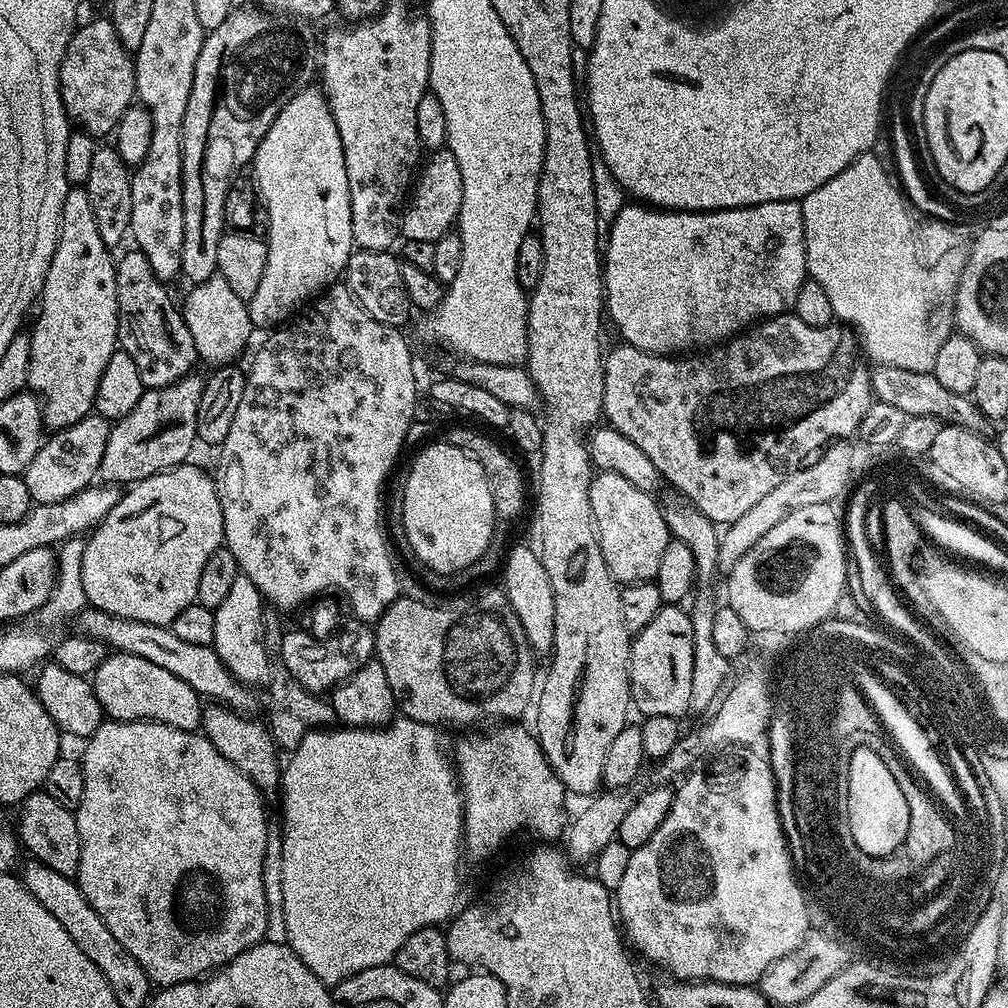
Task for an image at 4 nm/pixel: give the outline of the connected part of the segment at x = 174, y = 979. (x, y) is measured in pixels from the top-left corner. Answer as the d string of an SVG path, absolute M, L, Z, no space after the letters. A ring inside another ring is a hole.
M105 719L93 736L87 737L82 755L86 790L82 790L82 802L74 809L78 838L80 839L80 867L78 883L86 902L94 906L98 918L106 922L106 930L122 942L124 949L142 966L149 981L156 986L181 984L187 980L201 979L224 964L228 964L247 948L261 943L267 934L268 892L264 889L264 859L270 853L268 839L269 817L264 817L264 804L260 801L261 789L252 779L240 772L212 745L207 735L178 730L169 724L157 724L155 720Z

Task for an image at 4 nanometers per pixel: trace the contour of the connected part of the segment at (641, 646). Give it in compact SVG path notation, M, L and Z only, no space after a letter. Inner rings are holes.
M665 606L653 618L650 626L635 633L632 653L628 663L628 685L632 688L631 703L641 712L641 717L675 716L684 718L688 708L693 707L692 687L694 686L694 646L692 645L692 622L687 611L680 606Z

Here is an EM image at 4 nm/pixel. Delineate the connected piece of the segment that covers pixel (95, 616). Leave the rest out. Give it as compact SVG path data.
M91 606L85 607L84 611L75 617L74 624L80 627L77 629L83 635L102 641L109 649L129 652L138 658L146 658L146 662L154 662L154 666L162 666L162 670L170 670L174 678L182 678L182 682L190 685L197 696L221 700L225 709L248 714L256 704L255 698L248 693L251 691L232 676L212 646L194 646L190 642L182 642L182 638L178 638L178 634L174 634L171 627L127 620Z

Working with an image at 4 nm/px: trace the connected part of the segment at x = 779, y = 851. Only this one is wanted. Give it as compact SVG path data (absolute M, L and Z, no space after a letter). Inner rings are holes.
M763 755L760 756L744 756L741 760L724 760L721 764L716 764L713 768L708 768L705 772L696 772L692 770L683 777L682 783L684 785L679 789L675 789L670 814L666 816L662 822L662 826L658 830L654 830L654 834L644 843L640 848L632 849L632 857L630 858L630 866L626 866L626 874L622 878L622 886L618 886L614 890L614 908L618 913L619 923L622 925L622 932L625 937L632 939L632 944L645 956L648 960L653 960L660 968L669 968L671 975L678 980L686 980L689 982L699 982L701 980L716 980L720 984L730 984L733 986L752 986L759 981L760 977L771 968L772 964L778 962L784 956L788 956L794 950L798 950L804 941L808 939L810 930L805 925L807 920L807 904L805 889L802 887L801 881L796 881L796 876L792 873L792 860L788 857L789 841L786 839L785 829L780 829L780 812L776 809L776 800L778 804L778 789L776 786L776 777L772 774L772 765Z

